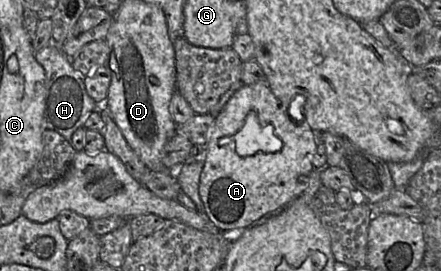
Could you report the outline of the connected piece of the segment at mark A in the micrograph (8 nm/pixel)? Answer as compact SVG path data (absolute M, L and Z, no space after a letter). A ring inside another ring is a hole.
M267 81L243 85L216 117L207 142L207 157L200 176L199 194L209 222L219 231L246 229L262 217L269 217L285 208L308 186L310 174L314 170L312 158L318 141L318 133L310 128L307 121L297 125L290 119ZM250 111L257 113L261 125L273 125L275 134L283 142L280 151L257 152L246 157L236 153L232 136L243 127ZM221 137L228 137L231 141L220 146Z

